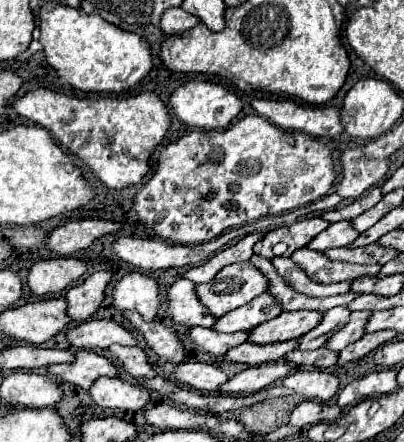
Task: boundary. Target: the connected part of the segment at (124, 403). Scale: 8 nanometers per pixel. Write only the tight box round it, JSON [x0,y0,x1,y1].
[89,378,151,412]

